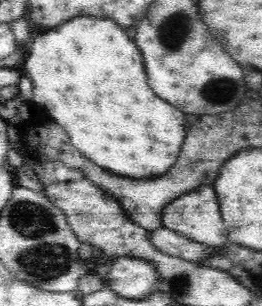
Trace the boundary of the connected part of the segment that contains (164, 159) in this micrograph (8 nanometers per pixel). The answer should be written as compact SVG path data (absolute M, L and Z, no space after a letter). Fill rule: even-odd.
M81 16L47 29L28 46L21 68L32 79L32 101L40 106L40 113L56 121L68 133L76 150L98 166L128 178L142 179L166 174L176 162L188 128L187 115L150 90L142 52L116 22Z

